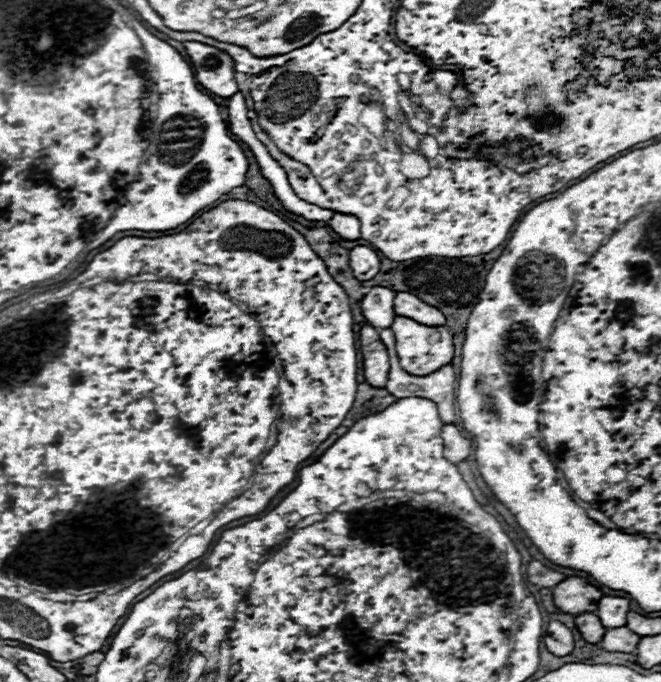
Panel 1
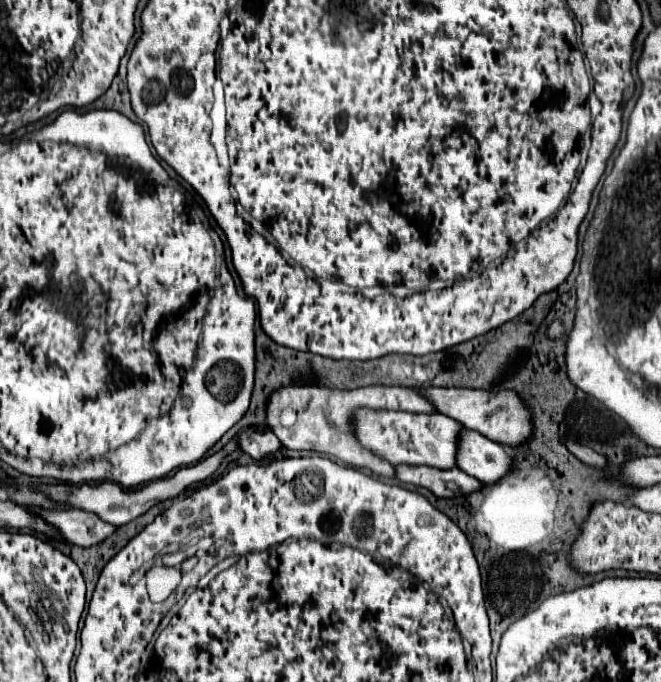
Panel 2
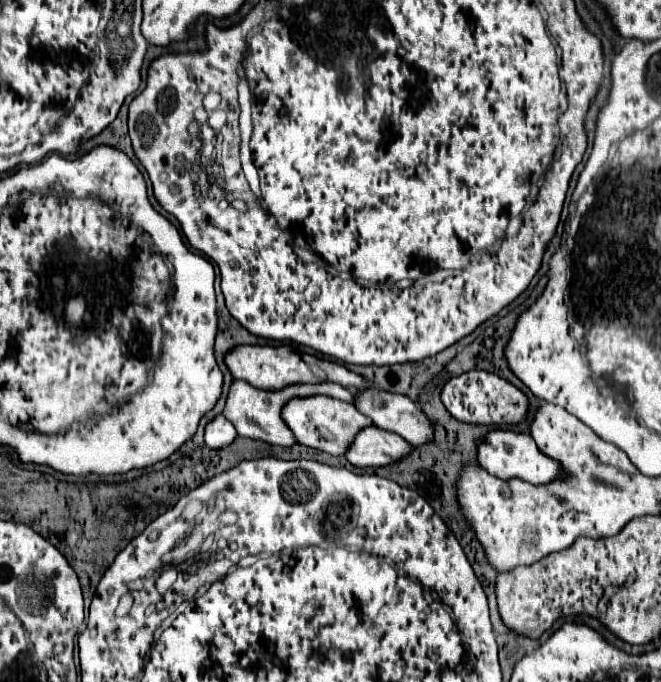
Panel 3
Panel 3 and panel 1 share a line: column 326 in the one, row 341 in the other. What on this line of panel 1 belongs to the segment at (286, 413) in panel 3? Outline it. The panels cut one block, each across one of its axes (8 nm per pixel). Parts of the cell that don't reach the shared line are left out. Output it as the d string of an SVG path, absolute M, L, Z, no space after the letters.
M396 316L392 324L392 332L396 336L396 352L400 356L400 366L412 376L428 376L442 366L452 364L454 358L454 342L448 328L430 328L418 324L416 320Z

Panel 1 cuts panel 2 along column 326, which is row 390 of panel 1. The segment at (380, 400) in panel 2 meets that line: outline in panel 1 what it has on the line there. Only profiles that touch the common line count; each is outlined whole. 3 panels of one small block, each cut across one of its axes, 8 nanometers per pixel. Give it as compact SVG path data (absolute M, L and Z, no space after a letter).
M390 328L380 330L380 340L386 344L386 350L390 356L390 374L388 374L386 390L396 398L420 396L420 398L434 400L438 404L442 422L456 424L456 404L454 404L456 374L454 374L454 368L446 366L430 376L410 376L398 364L394 332Z

